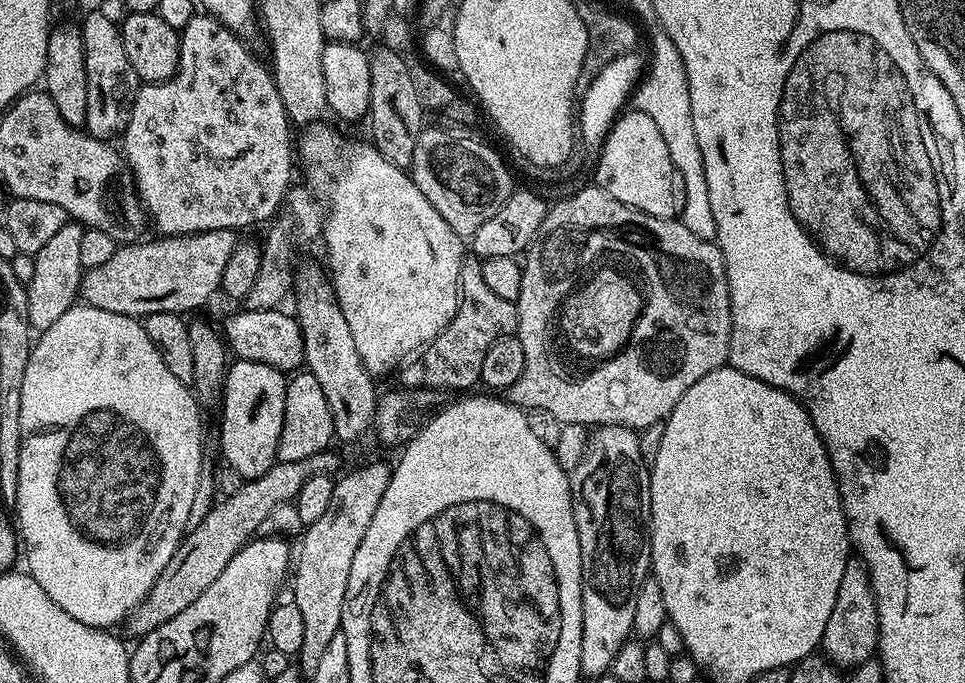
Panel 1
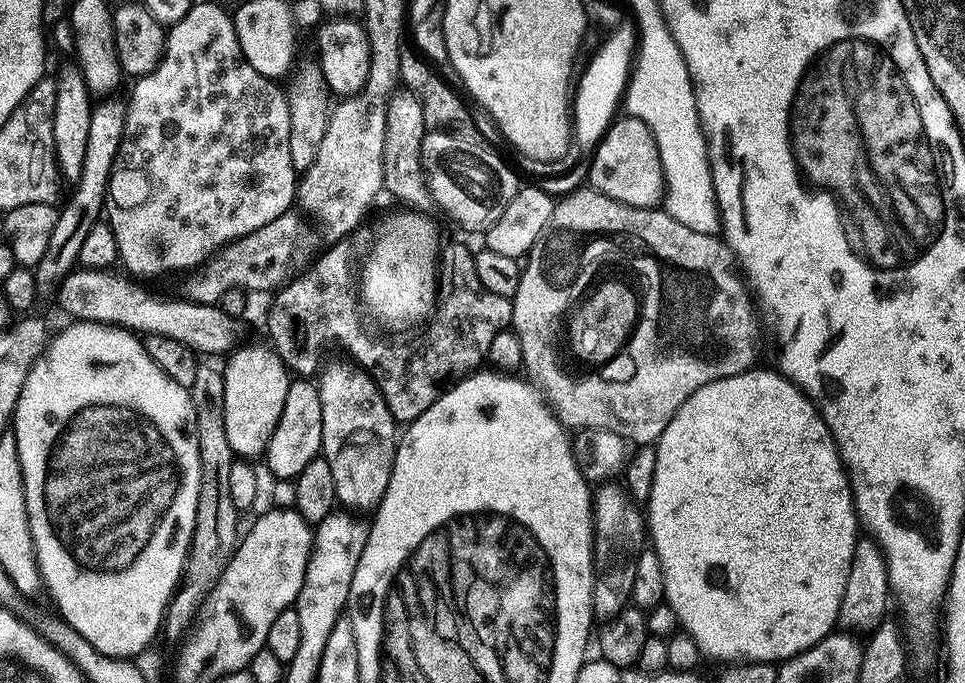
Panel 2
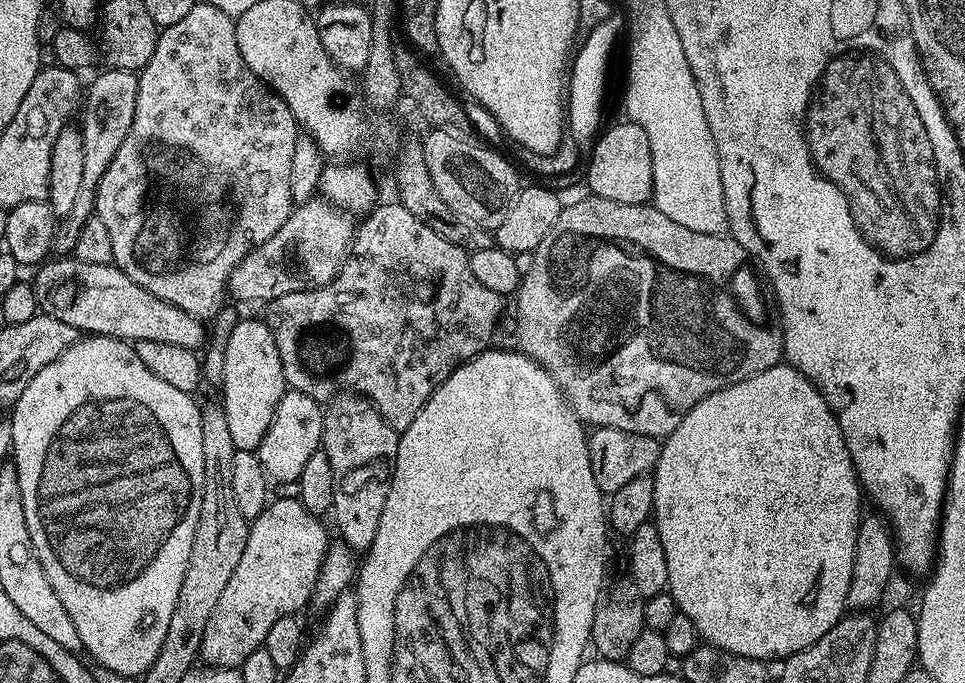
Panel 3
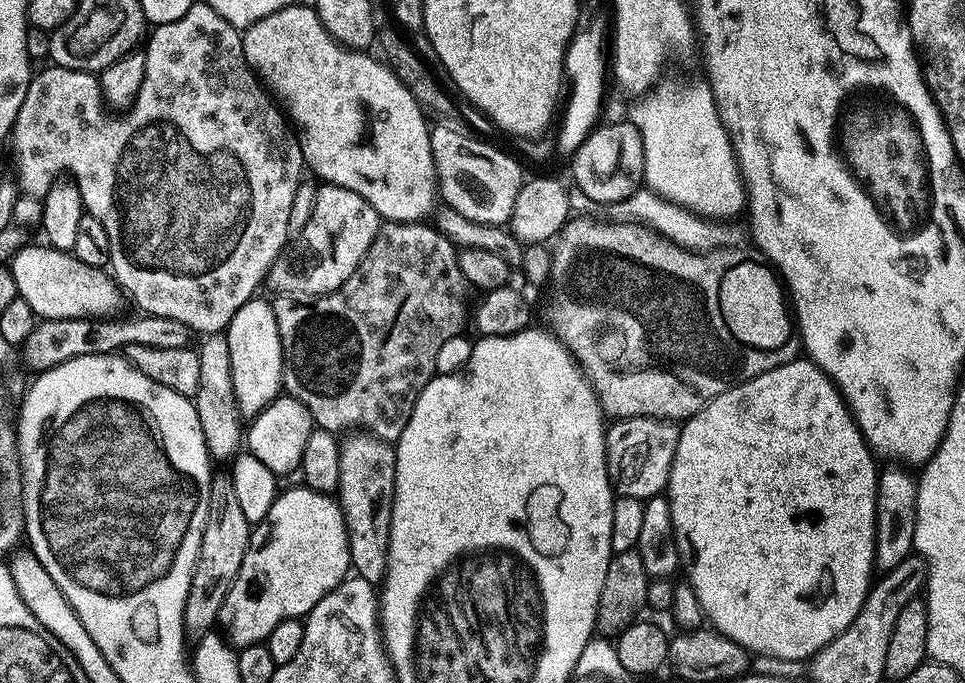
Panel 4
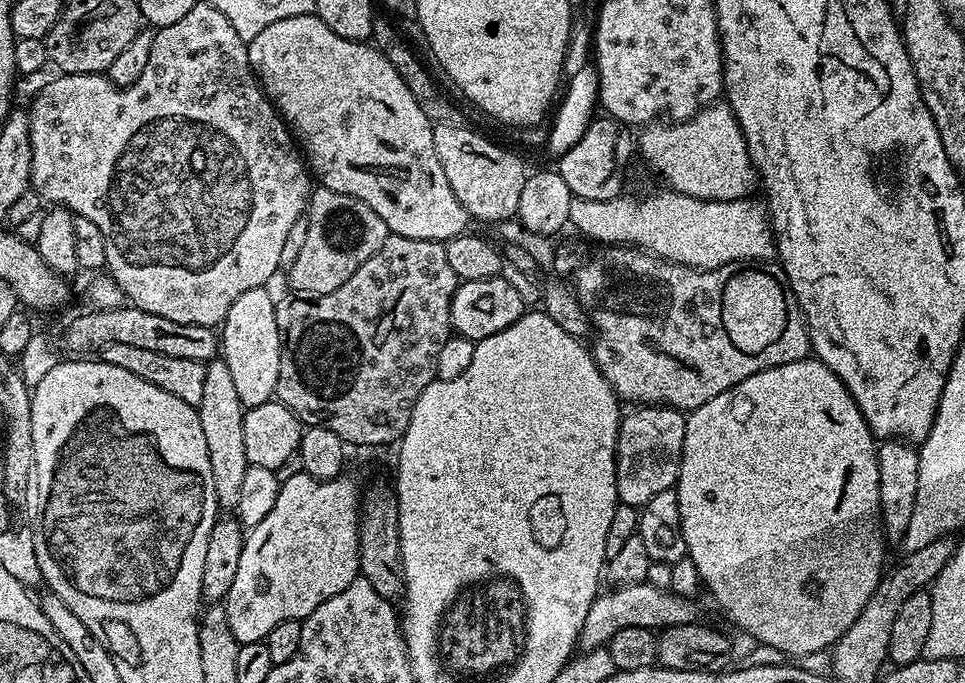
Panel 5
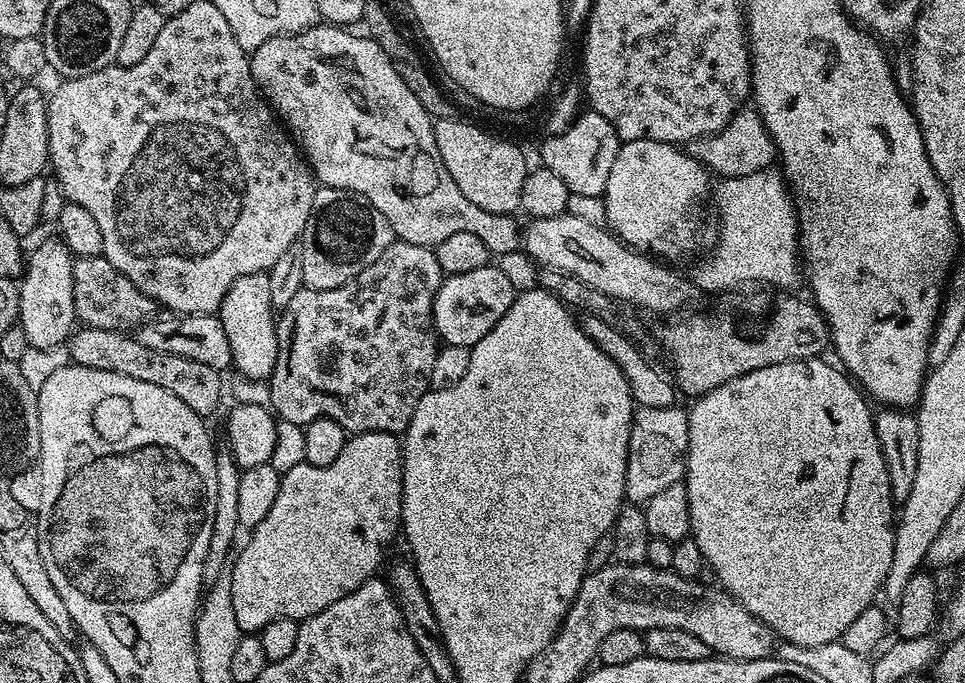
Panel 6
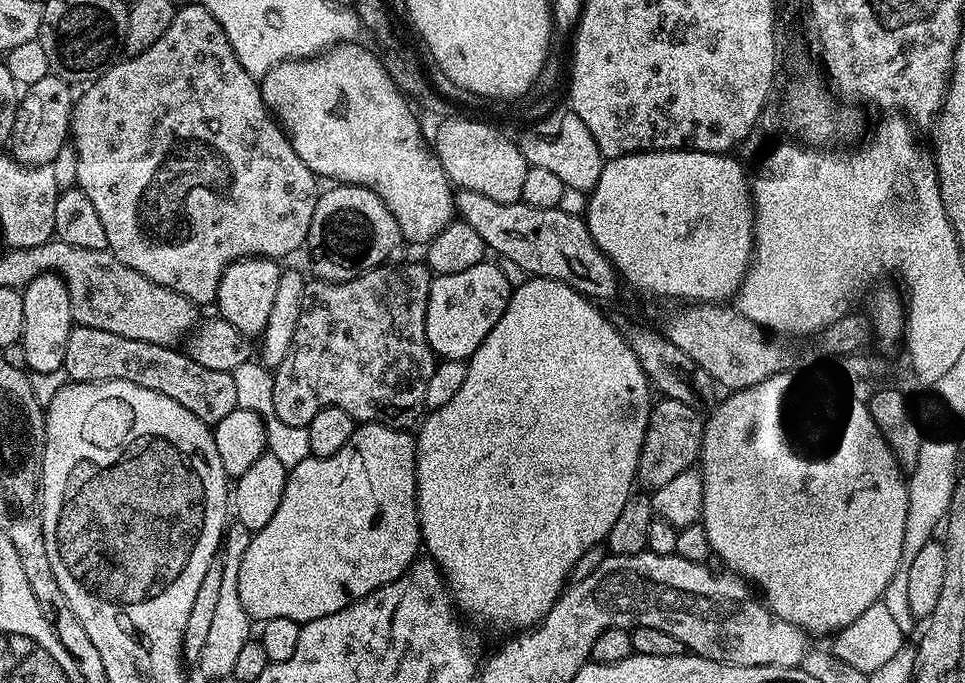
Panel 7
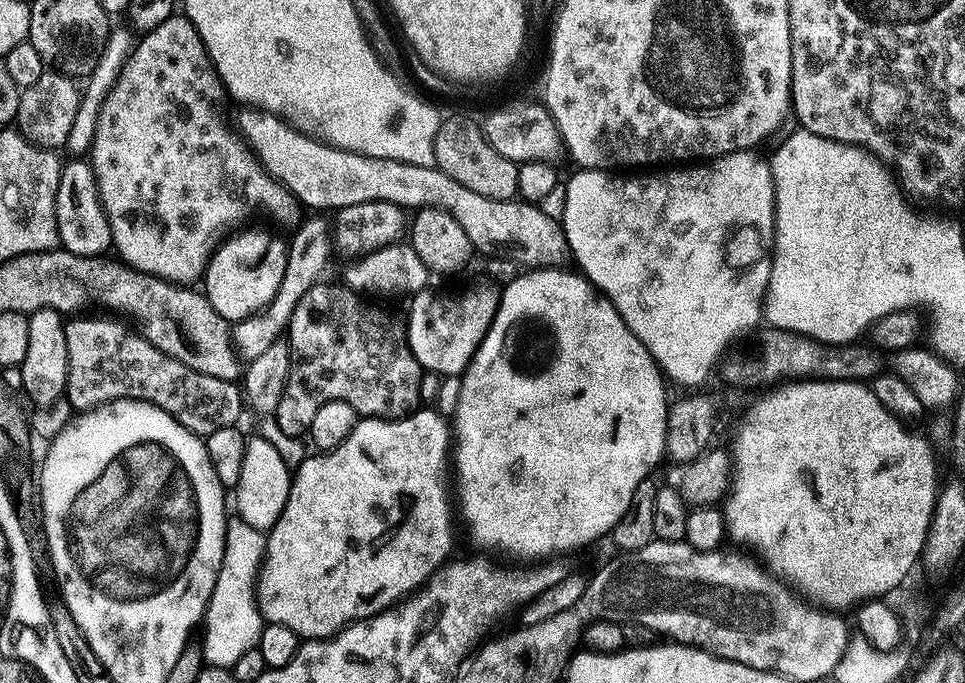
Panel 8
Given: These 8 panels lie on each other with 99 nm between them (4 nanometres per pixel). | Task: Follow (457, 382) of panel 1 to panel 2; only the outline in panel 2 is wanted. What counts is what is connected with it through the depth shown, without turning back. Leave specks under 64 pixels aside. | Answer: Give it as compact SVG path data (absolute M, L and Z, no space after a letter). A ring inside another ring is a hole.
M336 242L333 248L326 249L297 280L289 279L283 285L285 288L273 298L272 305L268 308L271 347L290 366L293 373L308 378L317 371L316 355L320 352L320 344L327 340L337 340L338 343L345 344L350 352L348 354L368 370L380 387L380 393L386 398L392 417L398 422L416 420L441 396L445 388L455 384L457 380L471 376L485 363L490 342L494 342L494 334L505 331L512 323L512 301L502 298L502 294L493 294L486 290L486 286L482 286L482 282L478 282L478 270L474 270L476 258L473 249L468 249L464 244L452 244L449 248L447 245L442 252L442 295L438 300L438 311L427 321L428 329L413 344L387 348L382 341L367 336L360 325L361 309L358 307L358 292L354 287L354 268L348 265L352 256L348 253L347 246L340 243L344 242Z

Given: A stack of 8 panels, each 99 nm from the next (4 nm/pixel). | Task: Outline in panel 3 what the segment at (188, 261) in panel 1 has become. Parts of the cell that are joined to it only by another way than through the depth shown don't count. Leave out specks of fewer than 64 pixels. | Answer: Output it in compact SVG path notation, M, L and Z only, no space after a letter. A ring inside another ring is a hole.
M313 198L305 204L293 207L288 220L281 228L274 235L267 237L263 244L253 247L244 259L237 263L228 278L231 295L233 292L244 300L264 302L282 298L282 294L307 292L309 288L326 287L340 273L340 268L349 259L348 247L351 246L356 232L358 236L358 224L356 228L352 220L355 220L353 213L344 211L343 208L324 198Z

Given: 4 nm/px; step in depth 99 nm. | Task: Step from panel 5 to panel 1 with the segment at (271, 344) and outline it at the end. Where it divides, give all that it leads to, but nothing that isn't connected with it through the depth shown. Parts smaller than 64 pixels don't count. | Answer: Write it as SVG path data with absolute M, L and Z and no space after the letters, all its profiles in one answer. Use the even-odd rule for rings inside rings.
M236 360L229 363L228 374L224 377L224 391L222 393L222 409L224 413L220 416L220 452L224 455L223 463L227 467L232 468L244 480L253 480L262 474L266 474L266 470L270 470L270 466L276 463L276 451L278 450L278 438L282 438L282 418L286 410L286 390L288 389L288 380L285 373L279 372L274 366L263 364L262 362L250 362L249 360Z

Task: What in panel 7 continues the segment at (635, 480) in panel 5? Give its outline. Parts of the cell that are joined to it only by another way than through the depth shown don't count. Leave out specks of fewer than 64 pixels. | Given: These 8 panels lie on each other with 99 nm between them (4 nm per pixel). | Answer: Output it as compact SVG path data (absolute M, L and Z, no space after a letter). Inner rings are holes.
M660 398L653 403L652 413L648 419L648 429L646 438L642 446L642 455L640 456L640 465L636 471L639 483L645 484L645 489L655 490L666 482L671 482L682 470L693 467L700 459L700 439L704 437L704 420L699 416L697 409L686 406L686 402Z

